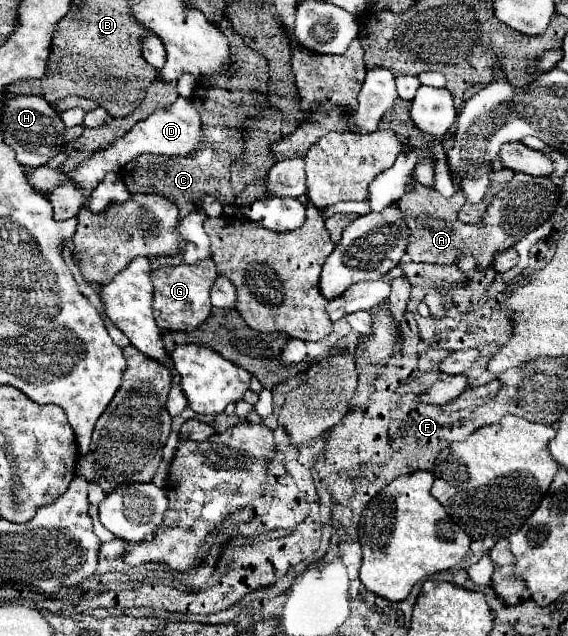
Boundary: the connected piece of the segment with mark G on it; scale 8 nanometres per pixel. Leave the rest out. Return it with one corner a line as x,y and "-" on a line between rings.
211,259
197,261
193,265
181,263
177,267
161,267
153,271
153,315
163,331
191,331
197,329
211,313
209,291
217,279
217,269

